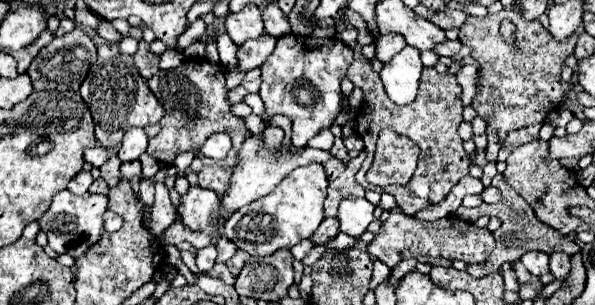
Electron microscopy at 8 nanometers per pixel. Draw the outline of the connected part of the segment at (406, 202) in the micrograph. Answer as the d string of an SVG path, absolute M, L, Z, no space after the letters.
M360 44L354 46L356 60L348 68L348 78L354 82L364 92L364 104L358 112L358 132L364 140L366 154L374 154L378 132L384 130L386 126L392 126L394 132L402 132L404 136L412 138L414 144L420 146L420 160L416 168L416 176L412 176L408 186L388 186L382 188L382 192L390 192L398 206L404 210L404 214L414 216L420 210L426 210L434 206L436 202L442 202L450 188L468 174L470 168L470 158L464 152L462 138L458 136L458 126L462 124L462 88L456 80L454 74L440 74L434 68L424 68L422 78L420 78L420 88L418 96L412 104L408 106L398 106L394 104L386 92L380 76L372 70L372 66L364 60L360 52Z

